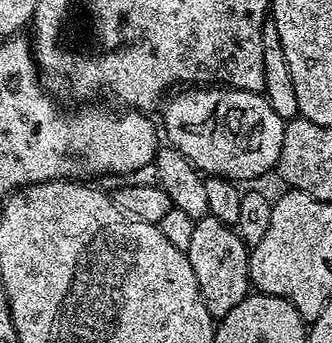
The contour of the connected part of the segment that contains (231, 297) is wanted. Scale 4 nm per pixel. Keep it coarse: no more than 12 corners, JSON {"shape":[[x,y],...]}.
{"shape":[[218,217],[195,220],[187,252],[213,320],[250,293],[250,248]]}

